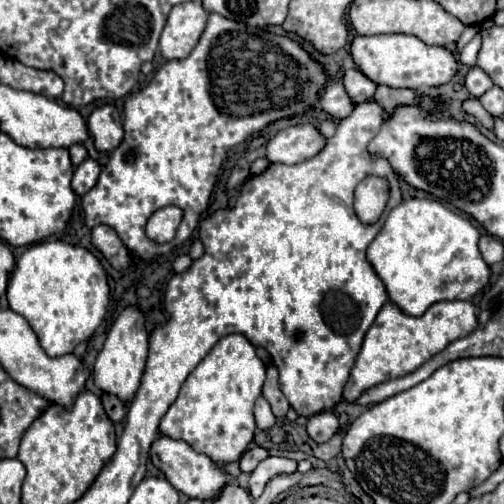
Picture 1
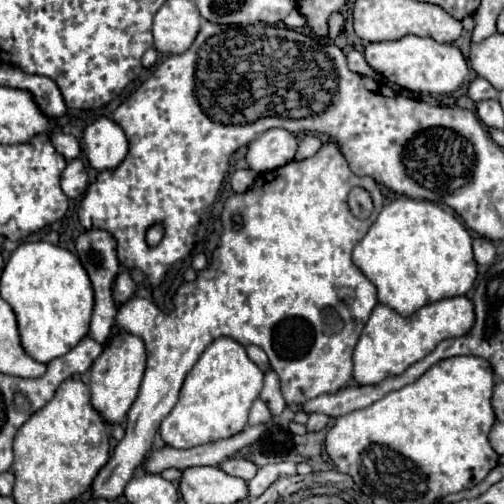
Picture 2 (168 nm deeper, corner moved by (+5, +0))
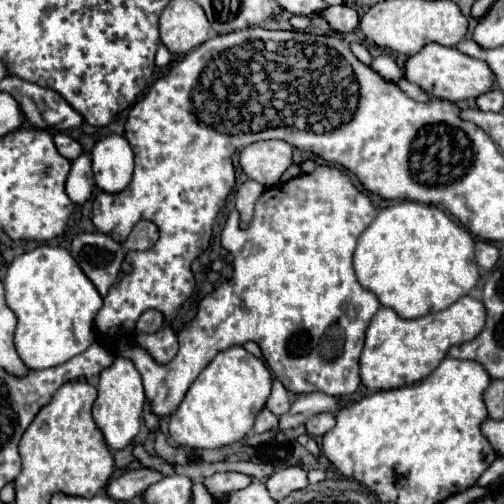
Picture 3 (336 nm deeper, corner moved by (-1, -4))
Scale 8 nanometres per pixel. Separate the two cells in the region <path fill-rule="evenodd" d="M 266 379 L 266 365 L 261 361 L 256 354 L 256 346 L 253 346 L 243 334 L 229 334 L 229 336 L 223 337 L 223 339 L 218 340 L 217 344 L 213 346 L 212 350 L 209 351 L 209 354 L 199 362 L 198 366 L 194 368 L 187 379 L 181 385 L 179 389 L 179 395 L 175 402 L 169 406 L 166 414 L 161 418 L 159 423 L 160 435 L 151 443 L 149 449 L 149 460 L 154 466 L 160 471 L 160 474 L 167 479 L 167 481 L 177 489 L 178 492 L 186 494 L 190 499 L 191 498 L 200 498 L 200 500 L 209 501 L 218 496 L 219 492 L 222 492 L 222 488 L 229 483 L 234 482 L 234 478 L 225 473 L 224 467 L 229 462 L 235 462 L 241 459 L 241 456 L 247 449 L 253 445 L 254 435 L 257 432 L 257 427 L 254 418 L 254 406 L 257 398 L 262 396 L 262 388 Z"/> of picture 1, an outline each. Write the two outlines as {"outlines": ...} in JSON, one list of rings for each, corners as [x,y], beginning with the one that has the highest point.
{"outlines":[[[[243,334],[223,337],[187,375],[177,399],[160,420],[160,435],[187,442],[222,467],[238,461],[253,445],[257,432],[254,406],[262,396],[265,379],[266,365],[257,357],[256,346]]],[[[159,435],[151,443],[149,460],[178,492],[186,494],[190,499],[209,501],[218,496],[225,485],[234,482],[234,478],[225,473],[222,465],[215,464],[206,454],[196,452],[187,442],[172,439],[170,436]]]]}

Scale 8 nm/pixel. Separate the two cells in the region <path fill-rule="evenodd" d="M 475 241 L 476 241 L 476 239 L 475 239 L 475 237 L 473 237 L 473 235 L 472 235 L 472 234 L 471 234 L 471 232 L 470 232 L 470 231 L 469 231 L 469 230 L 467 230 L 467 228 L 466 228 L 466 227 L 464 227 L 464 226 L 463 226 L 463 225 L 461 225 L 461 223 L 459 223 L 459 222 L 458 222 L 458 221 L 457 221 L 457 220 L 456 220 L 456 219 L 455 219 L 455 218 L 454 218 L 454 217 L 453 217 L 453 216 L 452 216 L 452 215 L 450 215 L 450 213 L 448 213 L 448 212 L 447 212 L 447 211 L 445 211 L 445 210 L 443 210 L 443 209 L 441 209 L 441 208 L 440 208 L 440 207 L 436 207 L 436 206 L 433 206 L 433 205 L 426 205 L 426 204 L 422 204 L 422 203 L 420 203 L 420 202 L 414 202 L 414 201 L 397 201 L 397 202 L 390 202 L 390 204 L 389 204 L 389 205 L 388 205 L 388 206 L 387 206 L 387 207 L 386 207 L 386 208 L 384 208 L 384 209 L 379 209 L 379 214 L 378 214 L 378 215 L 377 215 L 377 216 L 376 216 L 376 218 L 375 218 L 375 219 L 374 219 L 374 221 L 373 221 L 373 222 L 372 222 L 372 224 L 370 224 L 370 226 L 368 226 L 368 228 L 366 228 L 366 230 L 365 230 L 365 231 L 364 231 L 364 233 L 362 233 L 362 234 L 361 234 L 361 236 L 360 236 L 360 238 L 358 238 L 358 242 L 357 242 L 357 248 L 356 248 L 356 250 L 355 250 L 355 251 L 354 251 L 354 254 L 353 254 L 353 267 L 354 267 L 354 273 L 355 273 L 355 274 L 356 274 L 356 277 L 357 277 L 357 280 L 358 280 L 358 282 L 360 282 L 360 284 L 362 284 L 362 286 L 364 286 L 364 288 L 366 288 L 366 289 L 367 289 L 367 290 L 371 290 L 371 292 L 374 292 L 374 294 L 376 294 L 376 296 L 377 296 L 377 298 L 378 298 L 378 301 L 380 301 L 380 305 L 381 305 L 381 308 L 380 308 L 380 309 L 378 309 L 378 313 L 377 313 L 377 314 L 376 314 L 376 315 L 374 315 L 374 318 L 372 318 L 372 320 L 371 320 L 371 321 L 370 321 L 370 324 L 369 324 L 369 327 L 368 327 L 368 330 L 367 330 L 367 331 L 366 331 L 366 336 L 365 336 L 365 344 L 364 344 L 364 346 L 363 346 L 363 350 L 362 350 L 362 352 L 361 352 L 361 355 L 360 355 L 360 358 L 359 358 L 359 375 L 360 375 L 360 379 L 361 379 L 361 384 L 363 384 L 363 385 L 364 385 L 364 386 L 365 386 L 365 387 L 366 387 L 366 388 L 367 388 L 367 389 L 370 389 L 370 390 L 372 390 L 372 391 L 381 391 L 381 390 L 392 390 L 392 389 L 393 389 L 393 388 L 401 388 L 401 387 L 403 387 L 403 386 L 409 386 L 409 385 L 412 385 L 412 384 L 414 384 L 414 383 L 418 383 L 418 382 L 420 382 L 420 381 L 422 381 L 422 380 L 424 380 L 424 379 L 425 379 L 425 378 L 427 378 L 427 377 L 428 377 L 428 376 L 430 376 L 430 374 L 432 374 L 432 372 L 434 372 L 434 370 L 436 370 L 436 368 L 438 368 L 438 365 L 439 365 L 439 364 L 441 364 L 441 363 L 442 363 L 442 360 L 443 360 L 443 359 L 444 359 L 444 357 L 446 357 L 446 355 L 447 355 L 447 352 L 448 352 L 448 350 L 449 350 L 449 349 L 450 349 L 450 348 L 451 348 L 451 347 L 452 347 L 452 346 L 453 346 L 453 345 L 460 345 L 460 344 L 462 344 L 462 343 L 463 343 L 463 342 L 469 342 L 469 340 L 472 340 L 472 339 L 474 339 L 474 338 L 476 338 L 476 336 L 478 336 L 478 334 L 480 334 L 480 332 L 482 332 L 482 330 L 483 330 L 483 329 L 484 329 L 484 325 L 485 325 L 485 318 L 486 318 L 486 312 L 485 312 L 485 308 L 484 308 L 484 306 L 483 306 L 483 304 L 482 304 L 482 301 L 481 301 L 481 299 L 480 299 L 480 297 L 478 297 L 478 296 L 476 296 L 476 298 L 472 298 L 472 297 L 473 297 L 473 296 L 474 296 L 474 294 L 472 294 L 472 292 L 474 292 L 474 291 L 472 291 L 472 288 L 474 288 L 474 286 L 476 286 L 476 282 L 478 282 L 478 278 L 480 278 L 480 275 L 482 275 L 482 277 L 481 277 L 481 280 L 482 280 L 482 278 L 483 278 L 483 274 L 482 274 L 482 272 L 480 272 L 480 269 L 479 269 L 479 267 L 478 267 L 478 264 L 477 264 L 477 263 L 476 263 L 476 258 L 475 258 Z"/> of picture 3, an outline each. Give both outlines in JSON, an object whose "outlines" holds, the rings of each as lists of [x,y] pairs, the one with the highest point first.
{"outlines":[[[[414,201],[390,202],[386,208],[379,209],[379,214],[372,224],[370,224],[364,233],[361,234],[360,238],[358,238],[357,248],[353,254],[354,273],[356,274],[358,282],[360,282],[364,288],[376,294],[381,307],[391,308],[398,316],[404,317],[404,319],[420,318],[428,313],[445,310],[448,306],[452,305],[452,303],[456,302],[456,300],[459,300],[461,296],[466,296],[474,292],[472,288],[476,286],[480,275],[482,275],[481,280],[483,278],[483,274],[480,272],[478,264],[476,263],[475,241],[475,237],[473,237],[466,227],[461,225],[450,213],[440,207]]],[[[461,296],[445,310],[404,319],[391,308],[381,307],[370,321],[359,358],[361,384],[372,391],[392,390],[418,383],[434,372],[453,345],[469,342],[482,332],[486,312],[480,297]]]]}

